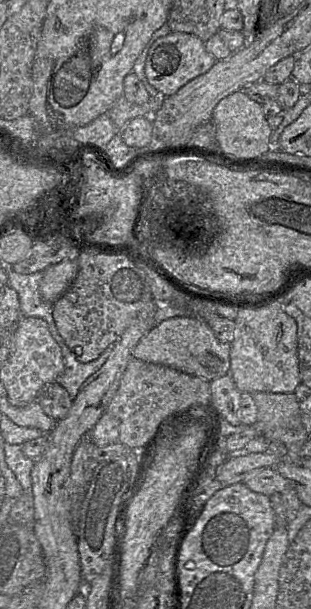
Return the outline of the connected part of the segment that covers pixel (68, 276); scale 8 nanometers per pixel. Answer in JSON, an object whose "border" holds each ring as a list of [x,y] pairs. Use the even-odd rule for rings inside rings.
{"border":[[[76,256],[49,266],[43,271],[40,295],[48,303],[55,303],[72,285],[78,274]]]}

